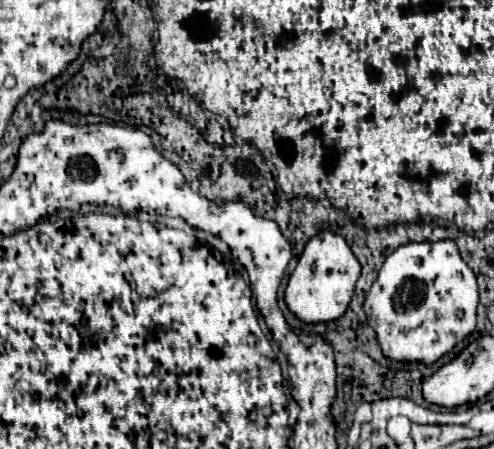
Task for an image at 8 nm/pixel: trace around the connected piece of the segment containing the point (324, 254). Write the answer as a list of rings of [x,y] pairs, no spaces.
[[[320,232],[306,244],[304,252],[300,254],[298,266],[290,274],[284,300],[290,312],[306,324],[330,322],[346,312],[358,278],[360,278],[360,262],[348,248],[346,240],[332,232]]]

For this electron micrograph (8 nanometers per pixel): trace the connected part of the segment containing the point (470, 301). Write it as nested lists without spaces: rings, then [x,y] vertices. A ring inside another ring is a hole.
[[[454,240],[408,242],[396,248],[384,260],[362,304],[382,354],[390,360],[422,364],[436,362],[474,332],[476,306],[476,276],[460,258]]]

